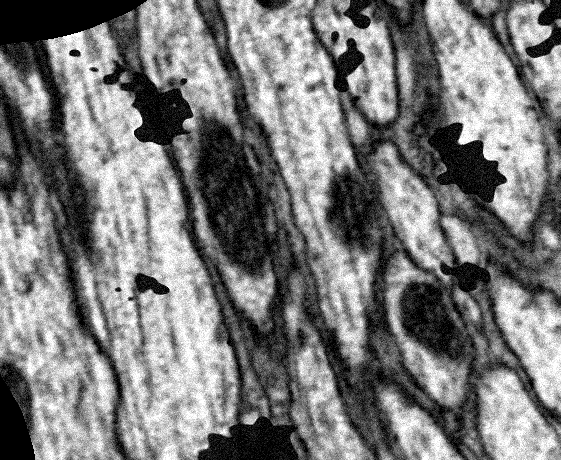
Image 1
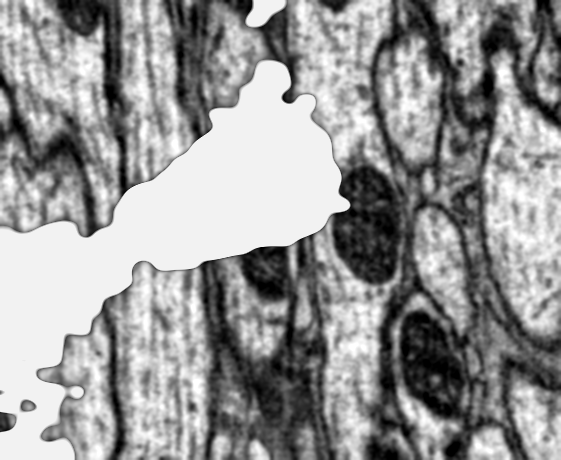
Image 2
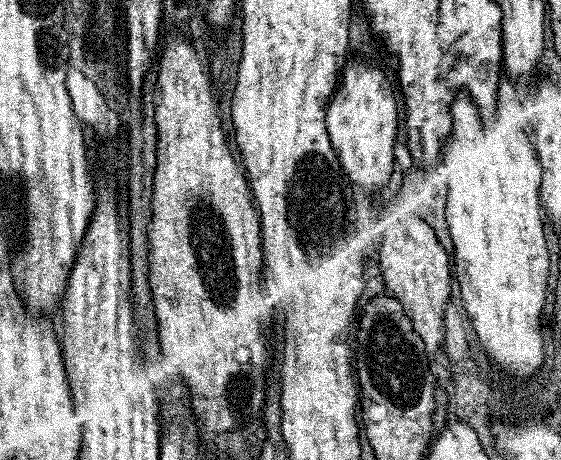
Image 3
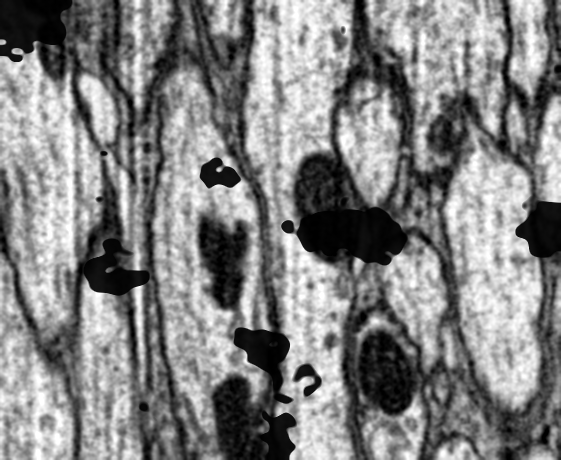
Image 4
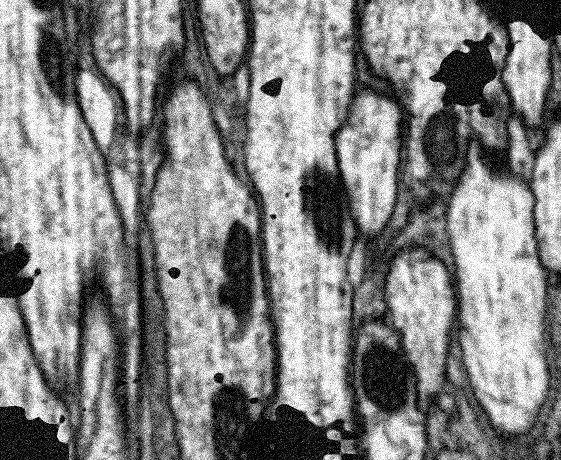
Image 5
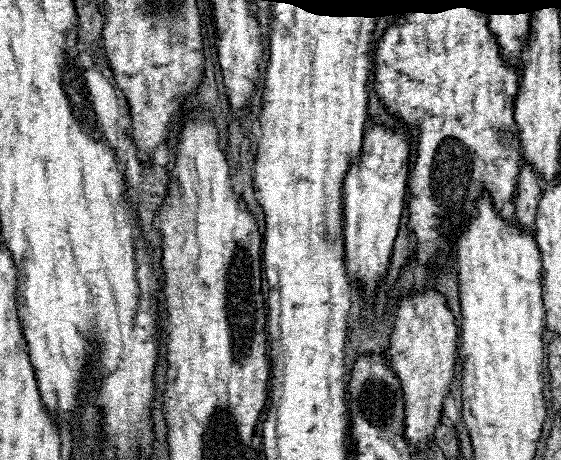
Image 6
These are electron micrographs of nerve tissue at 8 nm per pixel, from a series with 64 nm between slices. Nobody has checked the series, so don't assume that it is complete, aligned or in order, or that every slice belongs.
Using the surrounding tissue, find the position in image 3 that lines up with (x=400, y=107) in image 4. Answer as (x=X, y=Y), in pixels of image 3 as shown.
(x=394, y=110)

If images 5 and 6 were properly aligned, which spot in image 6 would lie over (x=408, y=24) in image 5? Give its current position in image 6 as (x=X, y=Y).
(x=425, y=47)

